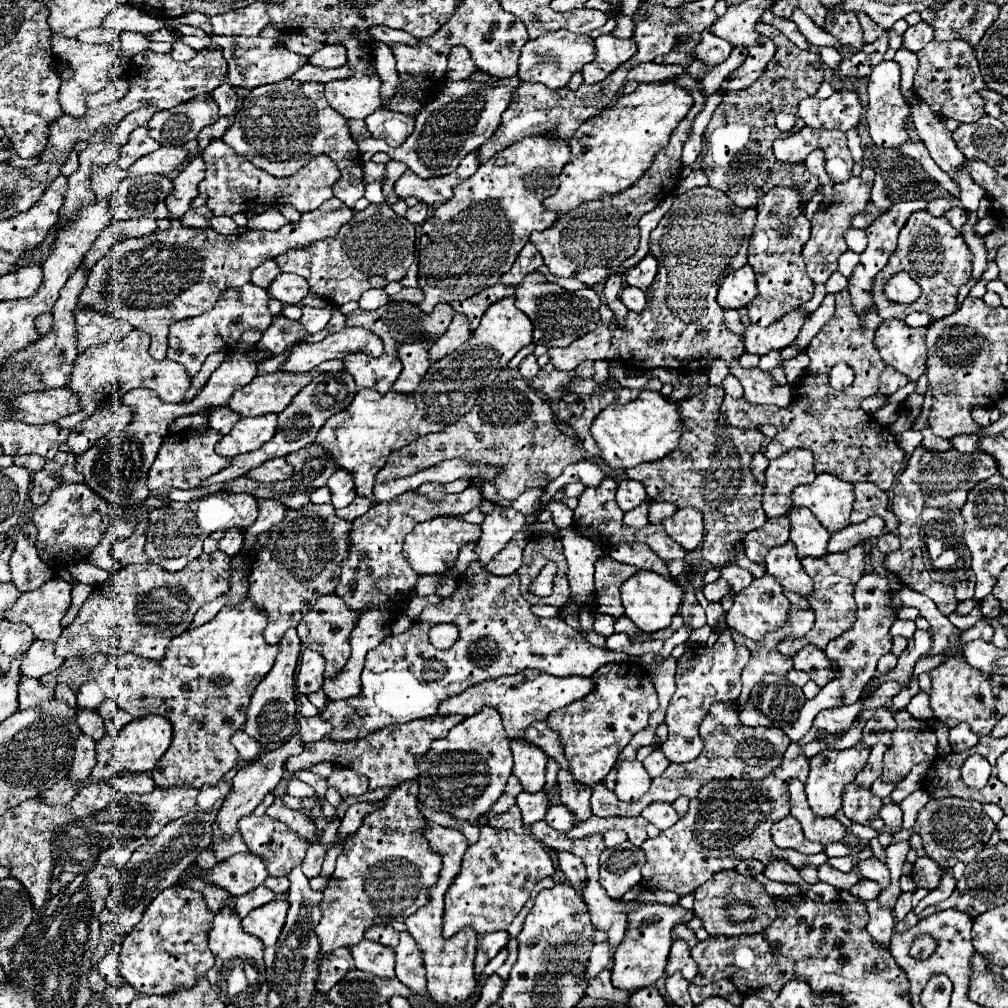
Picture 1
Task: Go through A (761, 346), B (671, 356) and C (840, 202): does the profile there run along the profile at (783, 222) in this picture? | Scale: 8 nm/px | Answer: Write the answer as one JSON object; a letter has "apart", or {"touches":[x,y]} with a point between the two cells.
{"A":{"touches":[785,313]},"B":{"touches":[748,244]},"C":{"touches":[803,257]}}

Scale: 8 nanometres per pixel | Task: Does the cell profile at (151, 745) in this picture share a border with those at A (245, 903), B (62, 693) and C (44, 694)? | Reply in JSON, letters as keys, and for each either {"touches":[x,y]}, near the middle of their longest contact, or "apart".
{"A":"apart","B":"apart","C":"apart"}

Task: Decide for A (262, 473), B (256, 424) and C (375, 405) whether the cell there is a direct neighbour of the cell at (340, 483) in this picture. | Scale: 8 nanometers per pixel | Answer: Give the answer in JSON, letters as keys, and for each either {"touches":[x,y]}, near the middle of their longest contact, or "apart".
{"A":"apart","B":"apart","C":{"touches":[352,478]}}

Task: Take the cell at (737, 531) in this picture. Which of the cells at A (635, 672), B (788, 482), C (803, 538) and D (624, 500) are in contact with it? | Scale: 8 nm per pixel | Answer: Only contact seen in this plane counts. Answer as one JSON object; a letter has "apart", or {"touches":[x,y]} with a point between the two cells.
{"A":"apart","B":{"touches":[761,501]},"C":"apart","D":{"touches":[640,483]}}

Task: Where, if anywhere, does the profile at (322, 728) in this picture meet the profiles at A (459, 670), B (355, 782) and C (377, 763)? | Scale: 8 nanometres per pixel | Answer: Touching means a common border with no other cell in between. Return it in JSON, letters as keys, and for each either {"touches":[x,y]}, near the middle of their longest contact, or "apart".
{"A":{"touches":[327,722]},"B":"apart","C":{"touches":[314,741]}}

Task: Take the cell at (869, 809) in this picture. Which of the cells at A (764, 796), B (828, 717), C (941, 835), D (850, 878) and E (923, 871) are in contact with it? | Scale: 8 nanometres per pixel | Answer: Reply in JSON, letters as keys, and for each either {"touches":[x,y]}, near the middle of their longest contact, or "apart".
{"A":"apart","B":"apart","C":"apart","D":"apart","E":"apart"}

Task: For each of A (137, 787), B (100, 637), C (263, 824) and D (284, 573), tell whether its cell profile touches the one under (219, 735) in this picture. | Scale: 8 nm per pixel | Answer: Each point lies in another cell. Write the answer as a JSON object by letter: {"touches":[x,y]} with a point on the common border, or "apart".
{"A":{"touches":[152,779]},"B":{"touches":[163,651]},"C":"apart","D":{"touches":[266,622]}}

